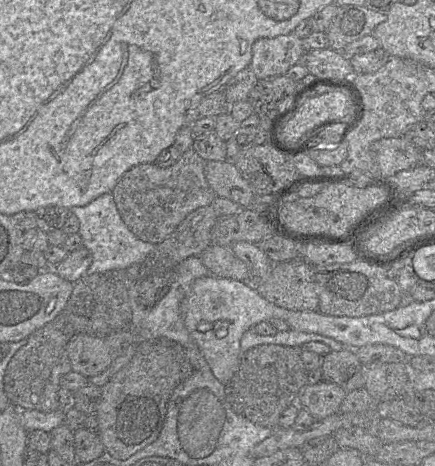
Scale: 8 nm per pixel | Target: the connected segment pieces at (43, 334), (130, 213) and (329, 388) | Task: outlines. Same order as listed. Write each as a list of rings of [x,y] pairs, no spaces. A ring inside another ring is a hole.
[[[44,326],[31,333],[27,343],[12,357],[5,370],[3,391],[19,410],[53,412],[61,409],[58,393],[61,378],[72,370],[68,357],[68,339],[54,328]]]
[[[191,148],[172,166],[160,167],[155,163],[143,163],[129,169],[117,182],[111,194],[122,220],[132,233],[142,241],[159,244],[191,212],[210,205],[216,194],[206,180],[205,163]]]
[[[322,381],[315,385],[306,385],[301,391],[297,404],[306,409],[315,420],[322,420],[339,413],[347,392],[340,386]]]

